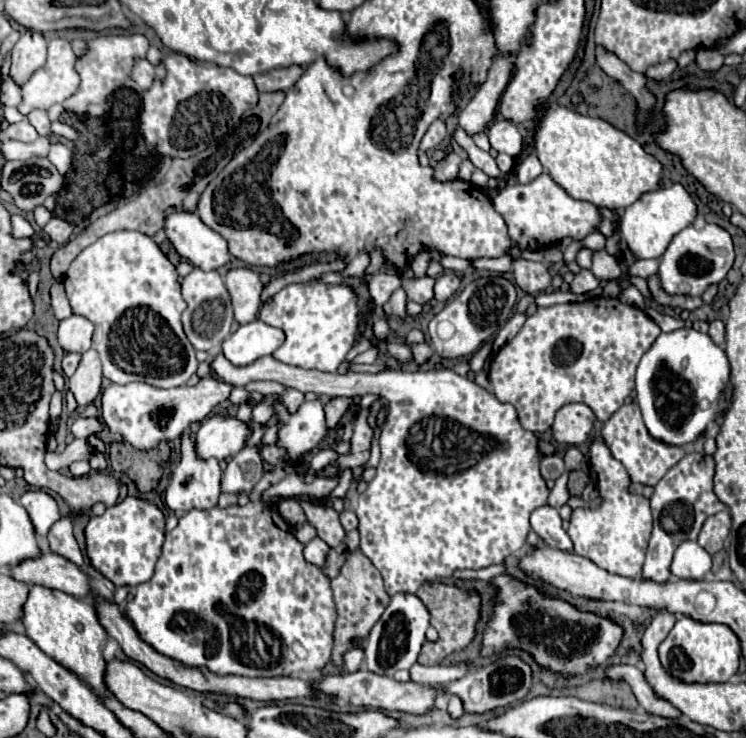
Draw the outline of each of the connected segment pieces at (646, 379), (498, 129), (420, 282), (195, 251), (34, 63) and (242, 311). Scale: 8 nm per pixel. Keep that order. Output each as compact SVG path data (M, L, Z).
M681 327L671 333L661 333L651 349L641 357L637 367L637 403L641 399L641 413L649 433L669 445L693 443L709 425L723 413L723 389L729 383L729 359L725 351L713 343L709 333L695 331L693 327Z
M505 119L493 121L487 129L487 135L489 135L489 143L495 151L507 153L511 157L519 155L521 145L523 145L523 137L511 121L505 121Z
M424 276L402 282L407 298L421 305L428 303L434 297L435 279Z
M175 211L165 217L163 231L175 251L187 259L191 265L211 271L227 265L231 255L227 251L227 241L207 227L197 213Z
M25 31L13 47L11 77L23 85L47 61L47 41L37 31Z
M233 267L225 275L225 285L231 293L235 321L239 323L253 321L261 307L263 283L259 279L259 273L255 273L249 267Z

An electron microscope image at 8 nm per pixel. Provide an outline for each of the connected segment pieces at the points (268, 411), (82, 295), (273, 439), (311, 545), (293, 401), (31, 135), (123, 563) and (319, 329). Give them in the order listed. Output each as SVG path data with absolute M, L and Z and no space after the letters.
M266 395L265 401L257 403L257 407L253 409L253 421L265 425L273 417L273 403L274 399L271 395Z
M115 231L99 237L95 243L85 247L69 271L63 277L67 297L71 301L73 313L87 317L95 325L93 349L99 351L103 363L103 375L125 385L131 381L143 381L159 389L181 387L197 371L195 349L183 333L181 313L185 311L185 301L181 297L181 285L175 265L161 253L151 237L137 231Z
M275 423L275 425L271 425L269 429L265 429L265 435L263 435L263 439L261 439L261 447L263 447L263 445L277 445L279 429L281 429L281 423Z
M315 537L313 541L309 541L305 545L305 559L311 561L313 565L323 567L325 559L327 559L327 553L329 553L329 545L325 541L321 541L319 537Z
M285 389L285 393L281 395L281 401L283 401L283 405L291 411L291 413L295 413L299 407L301 407L301 403L305 401L305 395L301 393L301 391L297 391L297 389Z
M27 119L21 121L21 123L9 125L9 129L5 131L5 135L11 137L11 139L17 139L17 141L35 141L39 137L37 131L33 129L33 125Z
M127 495L117 505L105 509L103 515L89 517L85 525L85 553L91 565L103 573L117 587L137 587L151 579L161 547L165 541L165 515L163 511L141 497Z
M317 281L315 285L291 283L263 303L259 319L285 333L285 343L273 353L277 361L335 373L355 343L359 325L357 293L351 285L331 285L323 281Z

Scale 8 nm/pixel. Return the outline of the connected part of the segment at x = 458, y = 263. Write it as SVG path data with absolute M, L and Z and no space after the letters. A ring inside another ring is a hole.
M441 255L441 265L443 269L447 271L461 271L461 269L467 269L469 267L469 261L467 259L459 259L459 257L449 257L449 255Z

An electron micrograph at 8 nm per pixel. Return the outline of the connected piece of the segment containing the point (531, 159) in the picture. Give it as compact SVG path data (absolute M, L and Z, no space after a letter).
M527 155L519 165L517 165L517 181L519 183L531 183L543 173L543 167L535 155Z

